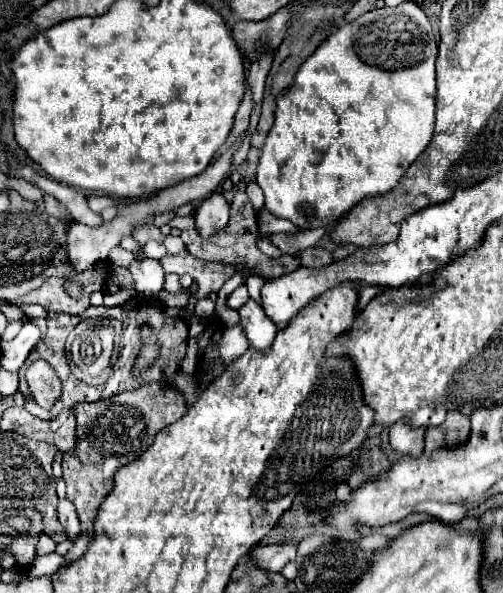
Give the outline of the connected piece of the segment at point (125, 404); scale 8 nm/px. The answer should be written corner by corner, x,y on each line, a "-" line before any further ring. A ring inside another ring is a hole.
153,382
153,394
115,394
97,402
77,402
73,406
77,418
77,442
75,450
63,454
63,480
67,484
67,498
75,504
81,520
81,538
75,540
73,548
67,552
67,560
79,560
89,544
93,542
93,524
97,510
103,500
113,490
113,476
125,464
137,460
155,440
155,434
165,428
165,424
177,422
187,406
179,392
171,384
-
91,534
91,536
87,536

